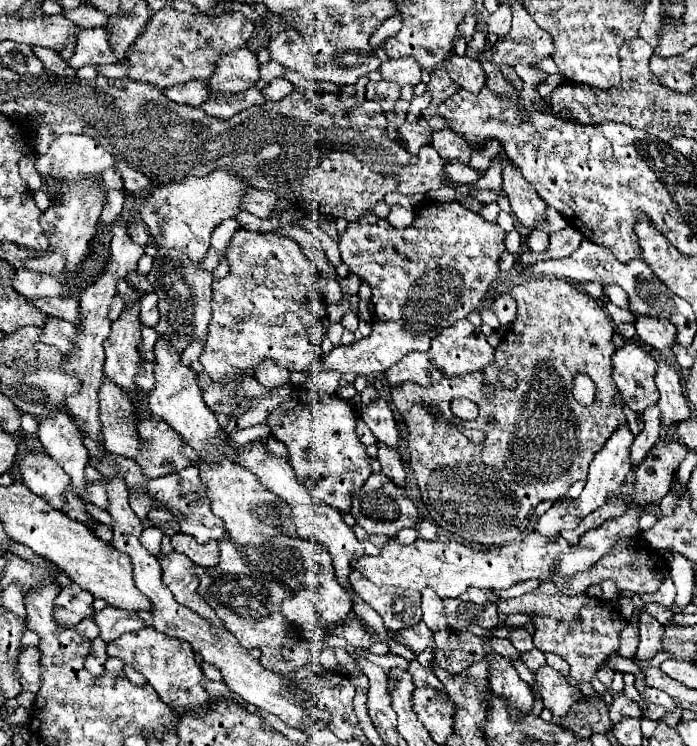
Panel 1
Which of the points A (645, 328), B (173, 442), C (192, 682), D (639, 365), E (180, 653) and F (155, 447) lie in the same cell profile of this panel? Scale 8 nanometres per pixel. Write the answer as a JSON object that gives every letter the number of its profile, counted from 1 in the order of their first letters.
{"A":1,"B":2,"C":3,"D":4,"E":3,"F":2}

